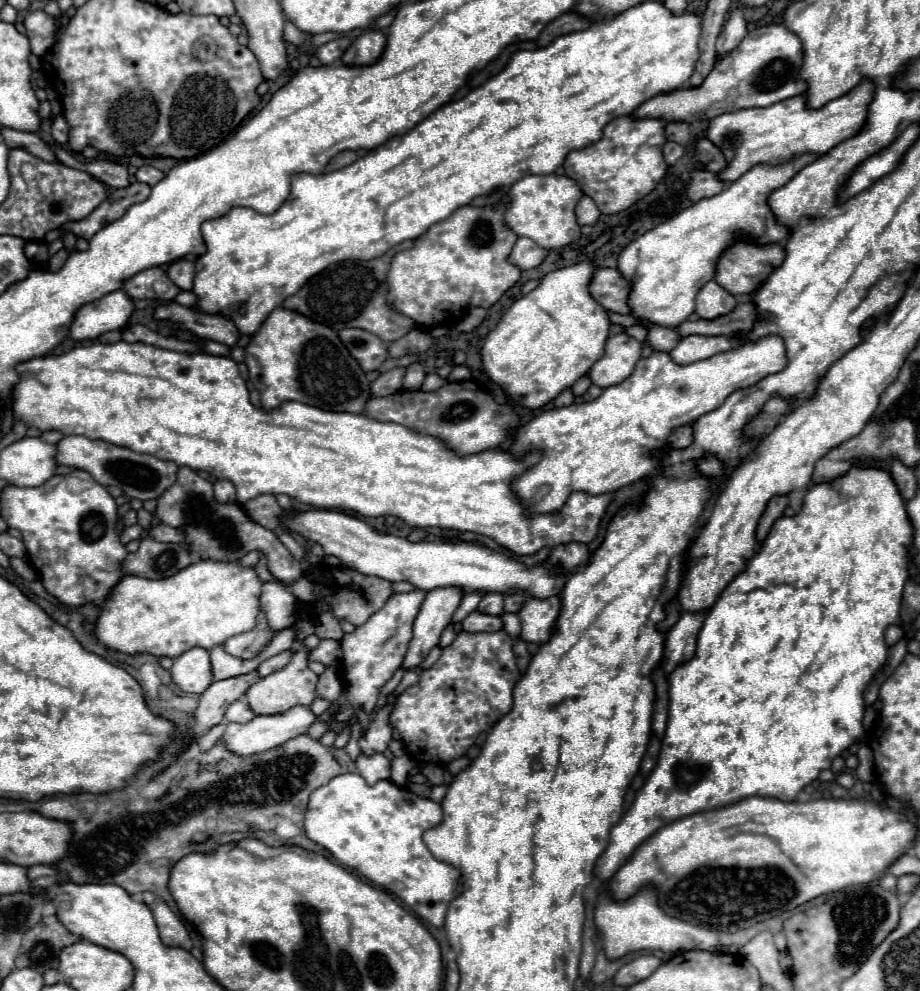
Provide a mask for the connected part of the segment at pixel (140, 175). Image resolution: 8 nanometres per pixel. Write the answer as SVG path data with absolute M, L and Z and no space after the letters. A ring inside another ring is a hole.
M150 165L140 167L140 169L138 169L138 173L136 173L136 179L138 179L140 183L148 183L150 187L154 187L162 177L164 177L164 173L162 173L162 171L158 171L156 167L150 167Z

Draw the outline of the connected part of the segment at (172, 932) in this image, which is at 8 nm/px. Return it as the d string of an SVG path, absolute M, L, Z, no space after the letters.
M158 901L158 905L154 907L154 921L156 921L158 931L160 931L160 937L162 937L162 941L166 945L182 947L186 951L192 949L192 941L190 941L190 935L188 935L184 923L168 907L166 901Z

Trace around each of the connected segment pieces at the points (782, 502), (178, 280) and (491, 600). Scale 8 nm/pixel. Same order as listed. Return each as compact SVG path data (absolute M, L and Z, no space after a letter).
M784 495L784 497L774 497L774 499L768 503L768 507L766 507L764 515L760 517L758 531L756 531L756 537L758 537L758 541L760 541L760 543L766 539L768 531L772 529L772 523L774 523L778 517L782 517L782 513L784 513L784 509L786 509L786 505L788 505L788 497L786 497L786 495Z
M178 259L174 263L168 265L166 269L168 277L182 289L182 291L190 291L192 289L192 279L194 279L194 263Z
M486 593L478 605L478 611L480 613L486 613L486 615L502 615L504 613L504 599L502 595L496 595L496 593Z

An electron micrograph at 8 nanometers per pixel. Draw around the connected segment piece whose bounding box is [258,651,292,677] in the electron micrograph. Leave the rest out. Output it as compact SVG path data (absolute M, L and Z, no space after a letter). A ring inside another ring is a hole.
M284 651L284 653L276 655L276 657L266 659L266 661L258 667L258 677L266 677L266 675L274 673L274 671L278 669L278 665L284 665L284 663L288 663L290 659L292 659L292 653L290 653L290 651Z

